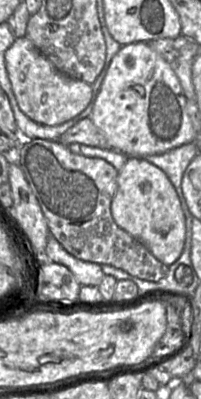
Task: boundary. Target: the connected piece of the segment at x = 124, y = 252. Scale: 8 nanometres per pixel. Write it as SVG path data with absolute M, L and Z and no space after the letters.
M33 139L20 143L19 167L38 201L50 234L69 254L86 262L113 266L146 281L158 282L166 277L169 266L157 260L142 243L120 228L112 217L111 203L117 190L119 171L110 163L75 154L58 140Z

